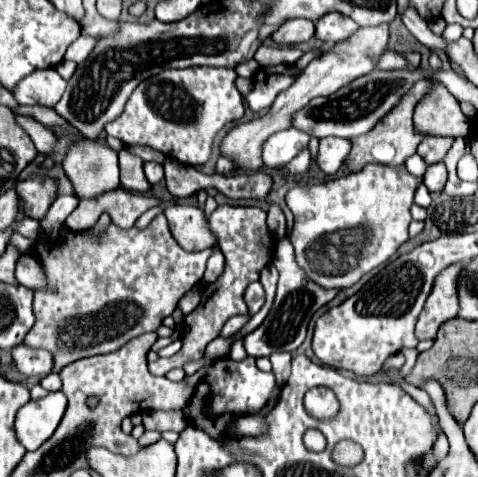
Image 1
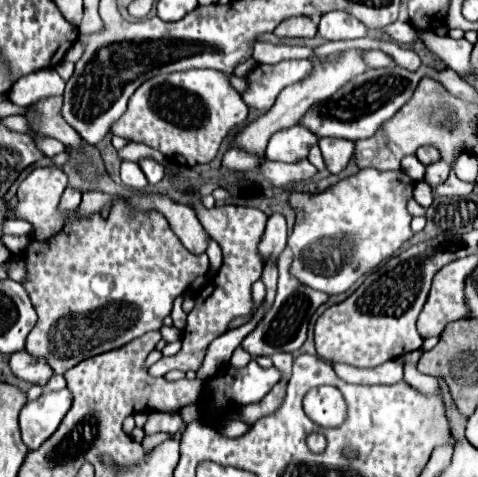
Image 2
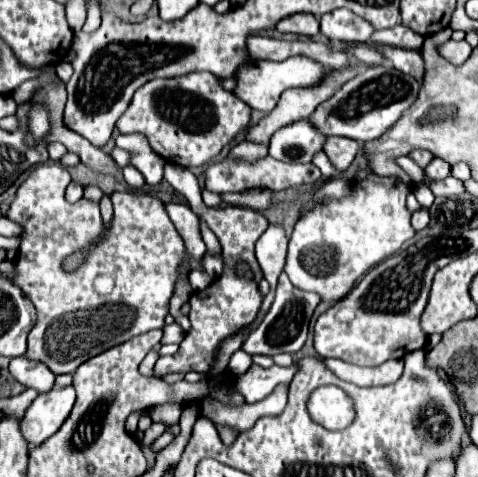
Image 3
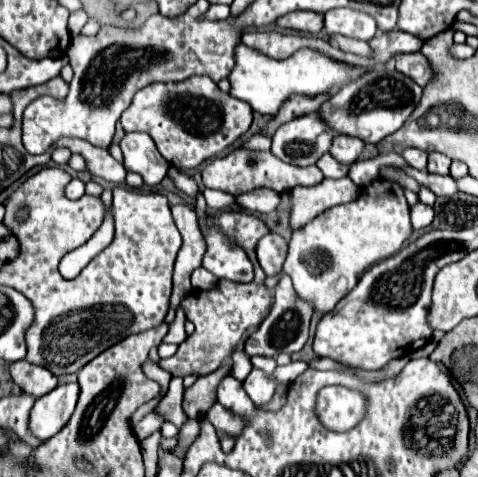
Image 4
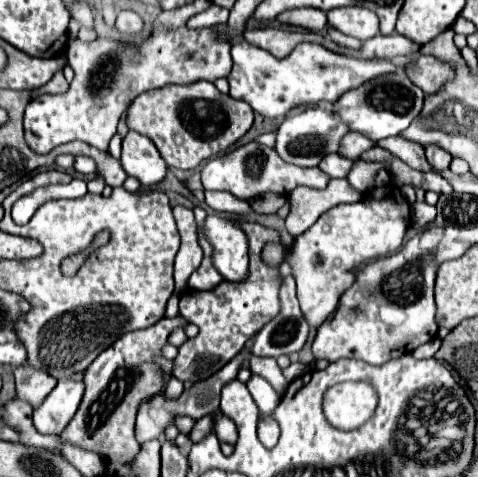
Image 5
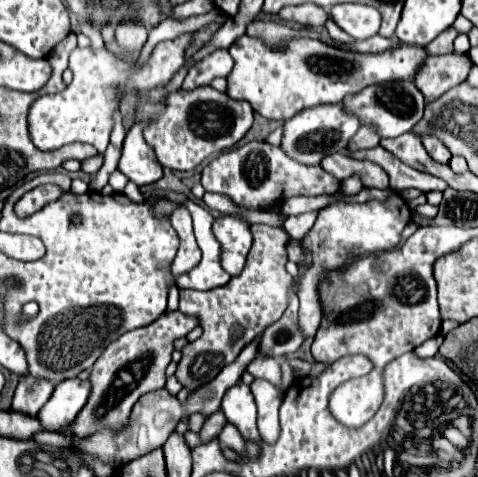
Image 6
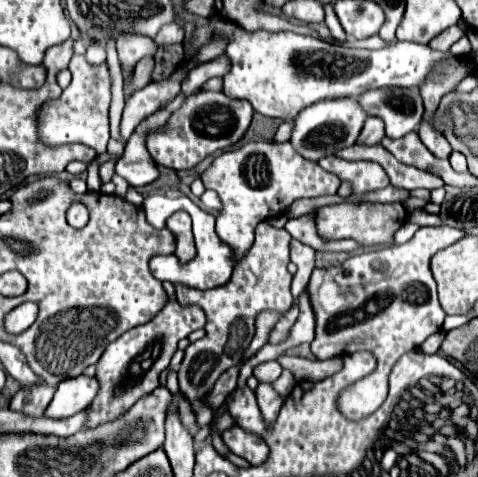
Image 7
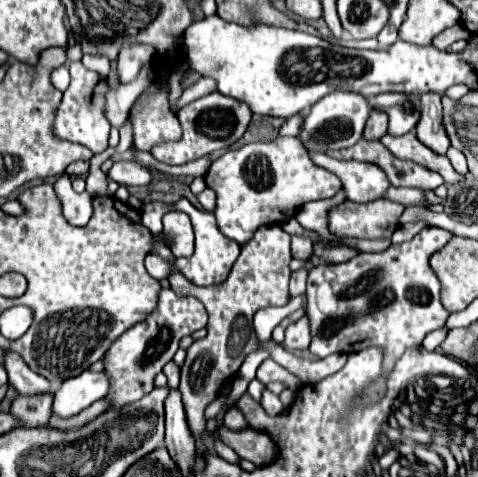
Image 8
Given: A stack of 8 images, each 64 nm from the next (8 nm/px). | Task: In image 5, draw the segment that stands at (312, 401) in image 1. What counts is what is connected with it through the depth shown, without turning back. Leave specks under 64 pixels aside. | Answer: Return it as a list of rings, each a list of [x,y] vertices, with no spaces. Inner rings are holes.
[[[338,384],[324,394],[324,414],[340,430],[362,426],[378,404],[378,392],[372,384]]]

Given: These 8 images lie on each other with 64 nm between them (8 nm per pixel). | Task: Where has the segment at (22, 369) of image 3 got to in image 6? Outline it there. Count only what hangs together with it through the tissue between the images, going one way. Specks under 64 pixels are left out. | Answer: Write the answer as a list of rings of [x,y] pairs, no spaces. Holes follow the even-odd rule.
[[[24,376],[18,382],[18,388],[12,400],[12,410],[28,416],[36,416],[40,408],[50,400],[52,392],[54,392],[54,386],[48,380]]]

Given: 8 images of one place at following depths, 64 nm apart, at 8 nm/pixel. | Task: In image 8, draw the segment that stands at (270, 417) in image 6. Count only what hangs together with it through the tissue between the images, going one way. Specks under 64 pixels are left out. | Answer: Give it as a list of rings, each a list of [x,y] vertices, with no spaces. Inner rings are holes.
[[[264,390],[264,394],[262,394],[262,408],[266,410],[268,416],[278,416],[280,412],[284,412],[284,406],[282,406],[280,398],[274,396],[274,394],[268,392],[268,390]]]

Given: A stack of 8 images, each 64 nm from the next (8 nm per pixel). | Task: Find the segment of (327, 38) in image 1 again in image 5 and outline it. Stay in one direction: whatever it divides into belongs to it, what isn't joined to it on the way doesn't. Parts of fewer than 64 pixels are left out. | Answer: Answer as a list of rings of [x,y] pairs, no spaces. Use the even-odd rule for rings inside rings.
[[[334,8],[328,12],[328,24],[358,40],[378,34],[378,16],[368,8]]]

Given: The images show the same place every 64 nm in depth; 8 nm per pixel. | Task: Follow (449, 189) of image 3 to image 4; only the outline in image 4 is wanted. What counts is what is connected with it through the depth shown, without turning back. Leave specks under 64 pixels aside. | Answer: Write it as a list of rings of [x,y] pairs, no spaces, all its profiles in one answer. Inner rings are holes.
[[[404,168],[404,172],[408,176],[412,176],[420,186],[426,186],[430,188],[436,196],[443,196],[446,198],[452,198],[458,192],[456,188],[456,182],[452,176],[436,176],[432,172],[426,172],[426,170],[414,170],[414,168]]]

